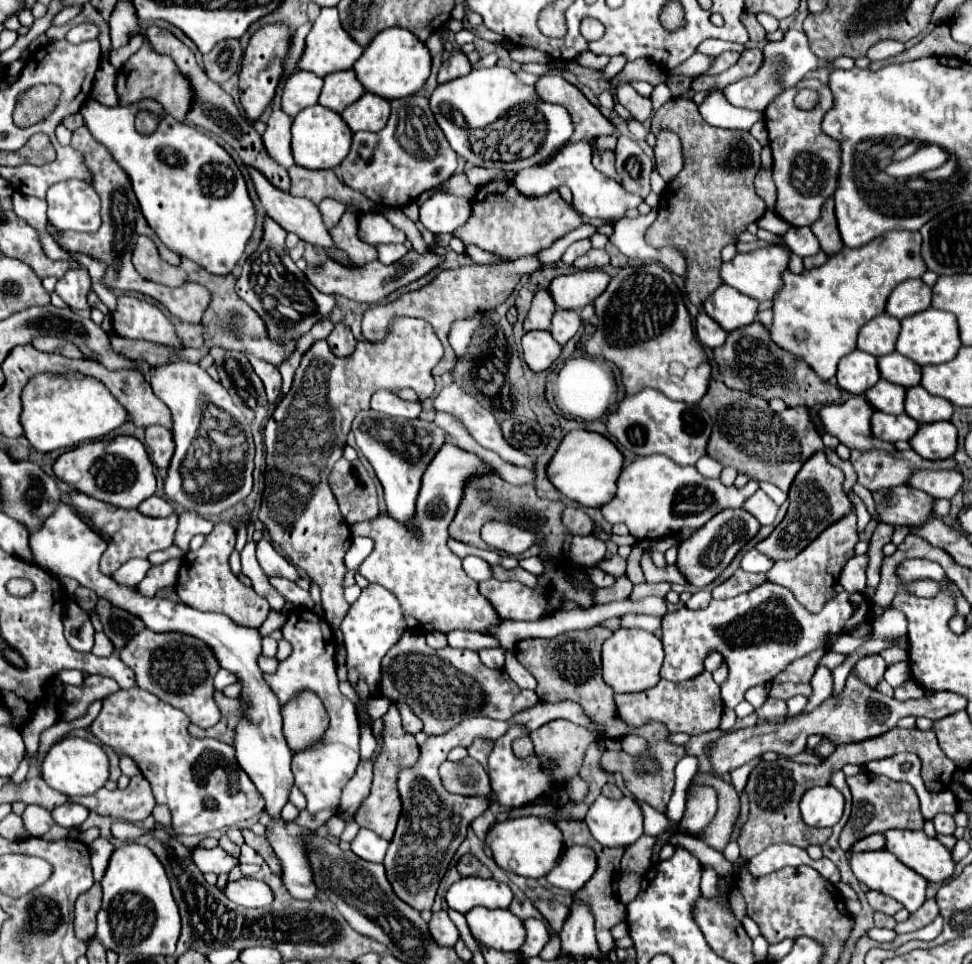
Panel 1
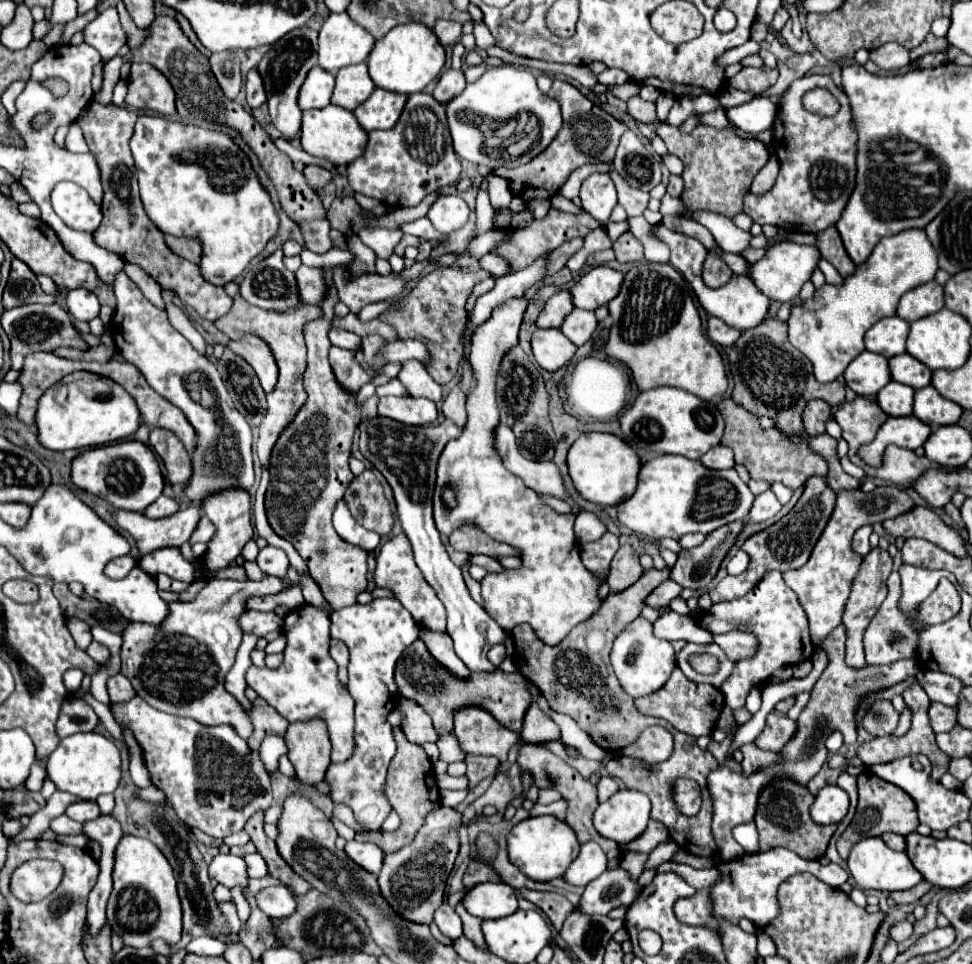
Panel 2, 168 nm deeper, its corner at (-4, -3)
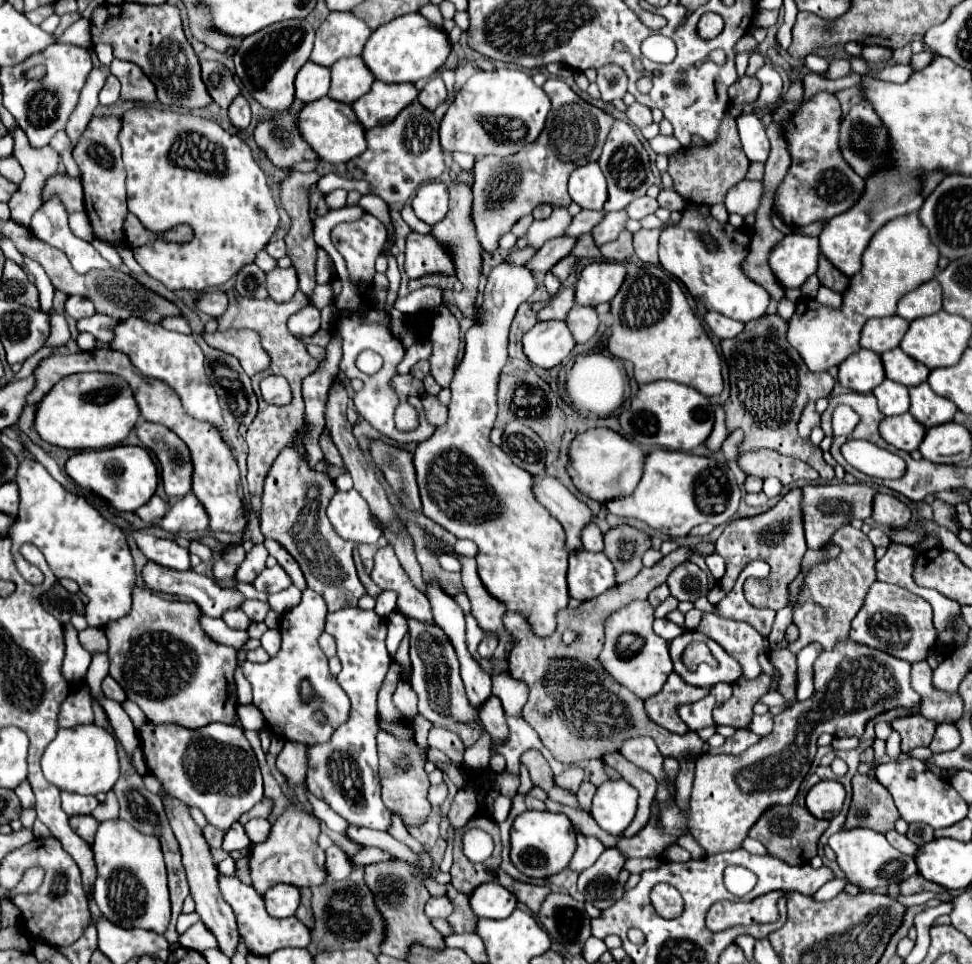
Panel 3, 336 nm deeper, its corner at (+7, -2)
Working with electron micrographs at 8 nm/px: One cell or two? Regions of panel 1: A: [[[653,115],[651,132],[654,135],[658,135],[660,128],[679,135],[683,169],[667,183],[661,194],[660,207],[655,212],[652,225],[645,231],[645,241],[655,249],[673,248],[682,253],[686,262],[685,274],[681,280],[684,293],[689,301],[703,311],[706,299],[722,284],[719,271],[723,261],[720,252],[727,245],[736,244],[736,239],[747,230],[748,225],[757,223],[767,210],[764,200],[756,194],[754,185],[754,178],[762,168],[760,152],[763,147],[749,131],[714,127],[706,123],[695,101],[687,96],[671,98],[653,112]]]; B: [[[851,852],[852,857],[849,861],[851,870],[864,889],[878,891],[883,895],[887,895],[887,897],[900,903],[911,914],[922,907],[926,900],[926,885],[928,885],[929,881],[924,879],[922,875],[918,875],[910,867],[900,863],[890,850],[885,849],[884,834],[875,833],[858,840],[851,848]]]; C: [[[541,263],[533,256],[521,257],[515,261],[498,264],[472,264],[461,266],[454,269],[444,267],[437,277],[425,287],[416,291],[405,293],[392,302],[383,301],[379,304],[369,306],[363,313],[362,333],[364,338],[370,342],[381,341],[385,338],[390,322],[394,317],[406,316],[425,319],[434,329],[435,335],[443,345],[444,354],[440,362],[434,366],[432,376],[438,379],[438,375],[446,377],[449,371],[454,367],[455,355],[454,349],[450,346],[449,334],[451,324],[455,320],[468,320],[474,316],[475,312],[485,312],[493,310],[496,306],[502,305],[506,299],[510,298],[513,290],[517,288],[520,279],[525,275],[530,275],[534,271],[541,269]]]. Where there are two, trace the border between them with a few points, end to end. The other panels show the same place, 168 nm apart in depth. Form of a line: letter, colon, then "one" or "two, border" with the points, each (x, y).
A: one
B: two, border (884, 848), (868, 850), (852, 852)
C: one

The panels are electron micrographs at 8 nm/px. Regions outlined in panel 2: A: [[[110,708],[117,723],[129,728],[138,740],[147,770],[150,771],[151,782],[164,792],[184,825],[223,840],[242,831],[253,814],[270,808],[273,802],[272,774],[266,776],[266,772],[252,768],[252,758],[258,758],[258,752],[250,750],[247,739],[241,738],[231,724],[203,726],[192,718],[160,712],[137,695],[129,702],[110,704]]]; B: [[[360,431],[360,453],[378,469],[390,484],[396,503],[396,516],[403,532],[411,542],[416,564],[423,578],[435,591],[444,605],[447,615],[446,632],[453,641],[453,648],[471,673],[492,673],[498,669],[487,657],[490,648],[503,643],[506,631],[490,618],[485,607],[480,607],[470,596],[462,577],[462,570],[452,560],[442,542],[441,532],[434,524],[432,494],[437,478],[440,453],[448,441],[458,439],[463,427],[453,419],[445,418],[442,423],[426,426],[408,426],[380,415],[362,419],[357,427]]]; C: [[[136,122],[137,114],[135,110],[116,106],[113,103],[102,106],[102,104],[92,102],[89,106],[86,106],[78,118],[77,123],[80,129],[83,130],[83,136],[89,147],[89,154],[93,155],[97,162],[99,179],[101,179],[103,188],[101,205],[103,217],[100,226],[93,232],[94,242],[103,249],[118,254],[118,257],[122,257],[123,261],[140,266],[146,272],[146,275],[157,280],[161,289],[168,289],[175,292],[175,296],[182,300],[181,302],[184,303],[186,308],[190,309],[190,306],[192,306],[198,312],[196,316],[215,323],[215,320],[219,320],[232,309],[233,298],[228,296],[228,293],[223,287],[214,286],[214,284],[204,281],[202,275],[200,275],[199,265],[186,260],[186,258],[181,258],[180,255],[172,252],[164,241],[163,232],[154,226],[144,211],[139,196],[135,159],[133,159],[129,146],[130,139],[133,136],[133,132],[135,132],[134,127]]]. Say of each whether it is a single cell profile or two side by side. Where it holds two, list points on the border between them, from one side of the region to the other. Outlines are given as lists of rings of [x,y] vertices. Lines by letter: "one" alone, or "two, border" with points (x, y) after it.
A: one
B: one
C: one

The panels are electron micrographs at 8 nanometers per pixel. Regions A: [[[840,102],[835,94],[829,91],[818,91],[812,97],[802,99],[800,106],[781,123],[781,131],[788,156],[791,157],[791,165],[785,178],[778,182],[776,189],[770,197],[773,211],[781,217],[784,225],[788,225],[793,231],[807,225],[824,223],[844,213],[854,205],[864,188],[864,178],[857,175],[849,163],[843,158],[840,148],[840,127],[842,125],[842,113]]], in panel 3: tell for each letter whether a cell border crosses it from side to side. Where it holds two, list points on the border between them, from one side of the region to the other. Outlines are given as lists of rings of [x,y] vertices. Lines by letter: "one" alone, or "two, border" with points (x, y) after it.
A: one

